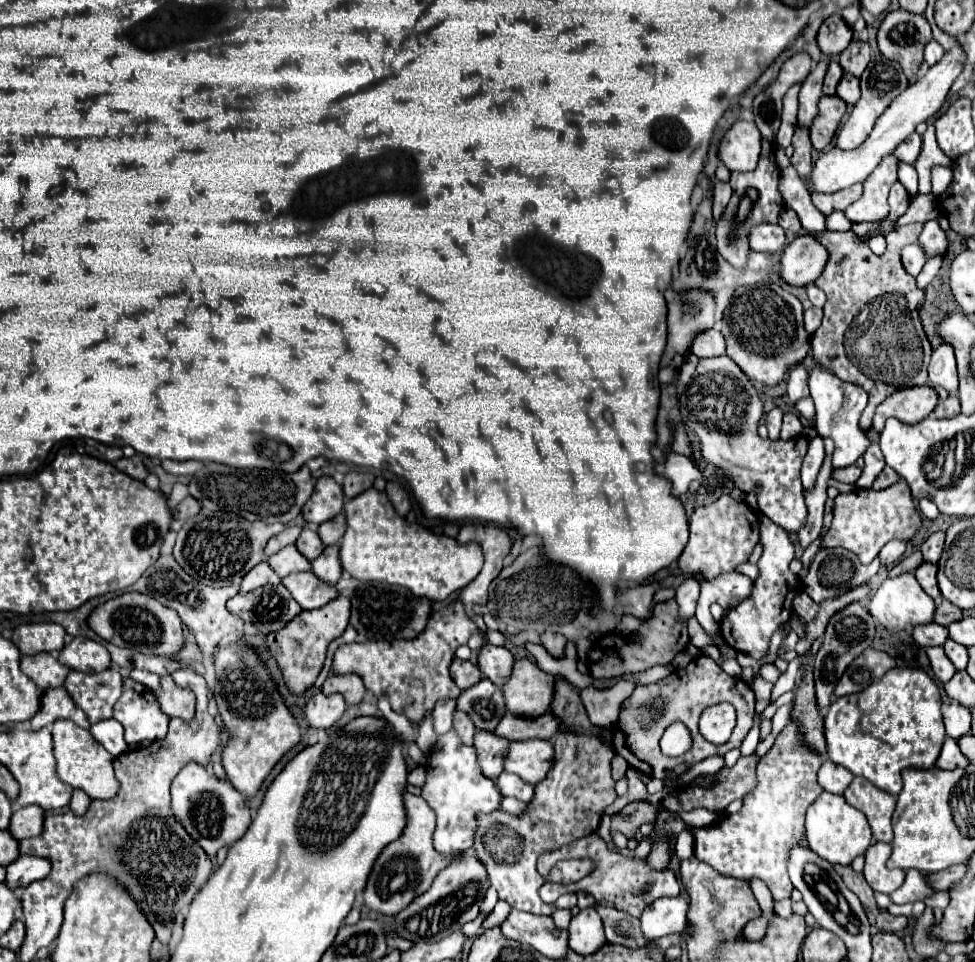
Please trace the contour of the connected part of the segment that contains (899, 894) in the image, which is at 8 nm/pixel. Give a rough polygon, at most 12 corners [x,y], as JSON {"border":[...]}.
{"border":[[907,870],[901,888],[891,894],[895,904],[925,900],[935,890],[919,870]]}

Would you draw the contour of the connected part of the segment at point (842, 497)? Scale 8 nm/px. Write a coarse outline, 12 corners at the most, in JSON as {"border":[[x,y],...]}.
{"border":[[903,478],[835,498],[823,546],[869,564],[889,540],[921,530]]}

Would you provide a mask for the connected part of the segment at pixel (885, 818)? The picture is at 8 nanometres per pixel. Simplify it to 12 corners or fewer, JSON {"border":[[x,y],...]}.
{"border":[[853,778],[845,800],[861,810],[879,842],[893,840],[895,796]]}

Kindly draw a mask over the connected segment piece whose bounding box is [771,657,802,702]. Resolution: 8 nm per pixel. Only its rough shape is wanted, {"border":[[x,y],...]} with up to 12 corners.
{"border":[[800,657],[789,662],[789,668],[773,686],[771,702],[795,688]]}

